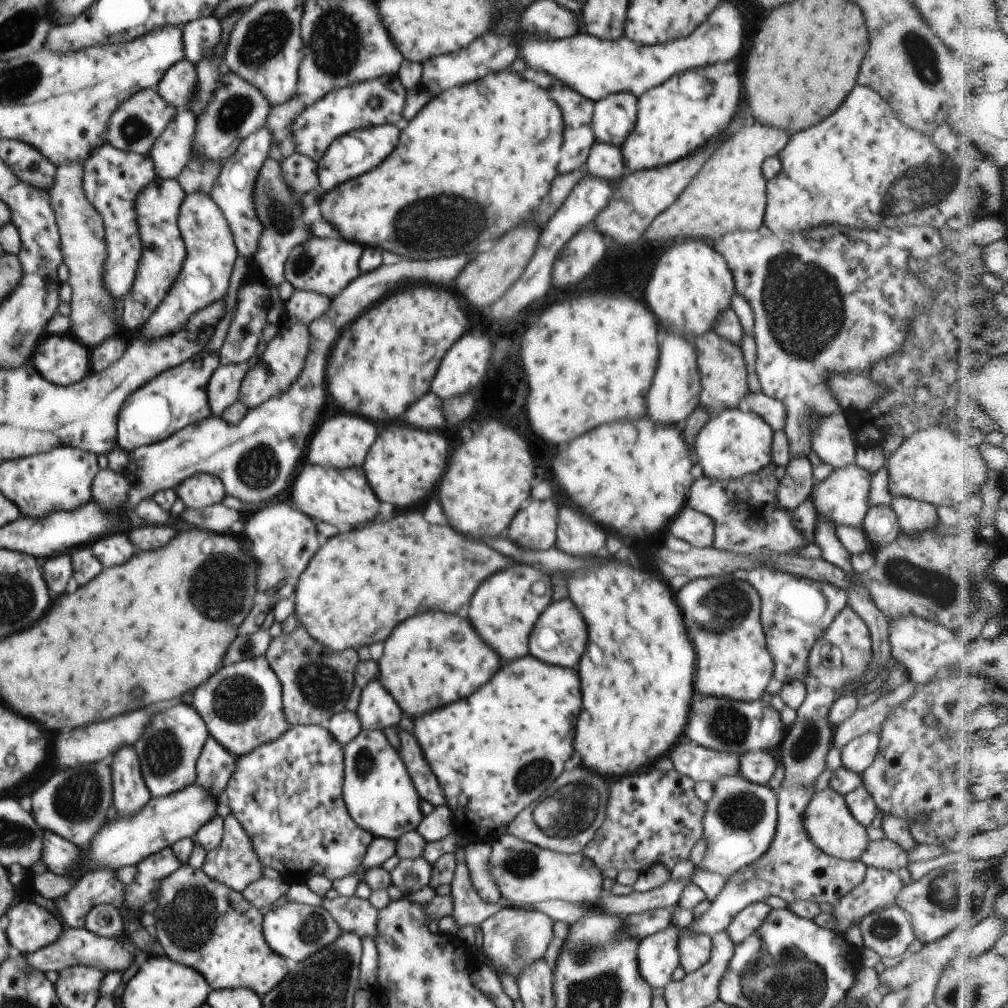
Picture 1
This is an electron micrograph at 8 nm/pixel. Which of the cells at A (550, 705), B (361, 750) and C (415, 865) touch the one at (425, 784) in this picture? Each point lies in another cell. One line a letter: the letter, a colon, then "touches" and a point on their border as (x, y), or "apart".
A: touches (431, 768)
B: touches (409, 774)
C: apart

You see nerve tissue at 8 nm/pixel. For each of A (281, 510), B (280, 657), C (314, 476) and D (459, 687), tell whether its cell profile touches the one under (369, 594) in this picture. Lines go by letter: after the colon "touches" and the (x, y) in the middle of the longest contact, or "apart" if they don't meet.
A: touches (310, 558)
B: touches (322, 643)
C: touches (356, 528)
D: touches (420, 613)

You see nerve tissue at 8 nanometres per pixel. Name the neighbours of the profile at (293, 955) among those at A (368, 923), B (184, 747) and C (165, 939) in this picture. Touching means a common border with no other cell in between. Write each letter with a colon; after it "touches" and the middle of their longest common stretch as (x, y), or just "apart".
A: touches (333, 918)
B: apart
C: touches (268, 943)

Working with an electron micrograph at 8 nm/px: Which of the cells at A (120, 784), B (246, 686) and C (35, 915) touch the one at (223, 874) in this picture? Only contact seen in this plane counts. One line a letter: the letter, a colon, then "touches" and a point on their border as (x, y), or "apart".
A: apart
B: apart
C: apart

